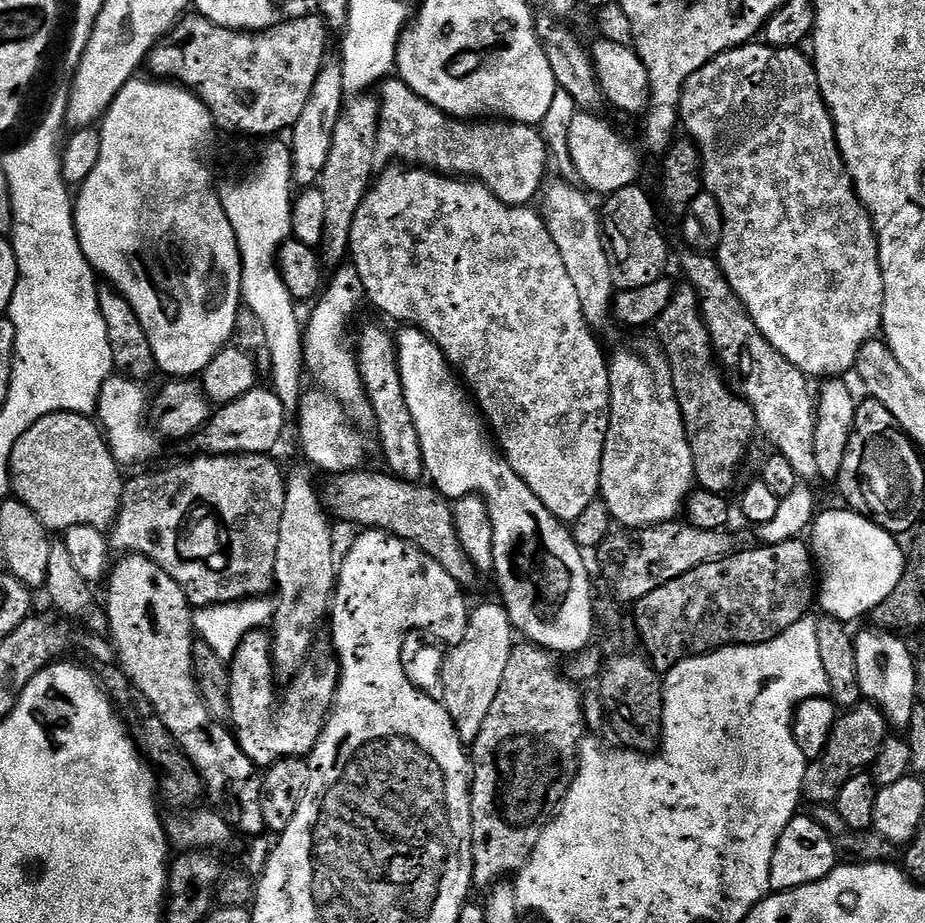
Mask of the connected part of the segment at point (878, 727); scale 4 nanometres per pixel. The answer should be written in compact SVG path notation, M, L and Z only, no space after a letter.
M861 702L853 708L841 711L826 742L825 752L808 765L803 799L807 803L809 800L809 805L812 806L835 805L838 794L842 794L842 786L846 786L846 782L850 782L850 778L856 773L871 769L878 758L878 750L882 750L882 742L886 742L888 735L888 719L874 705Z

